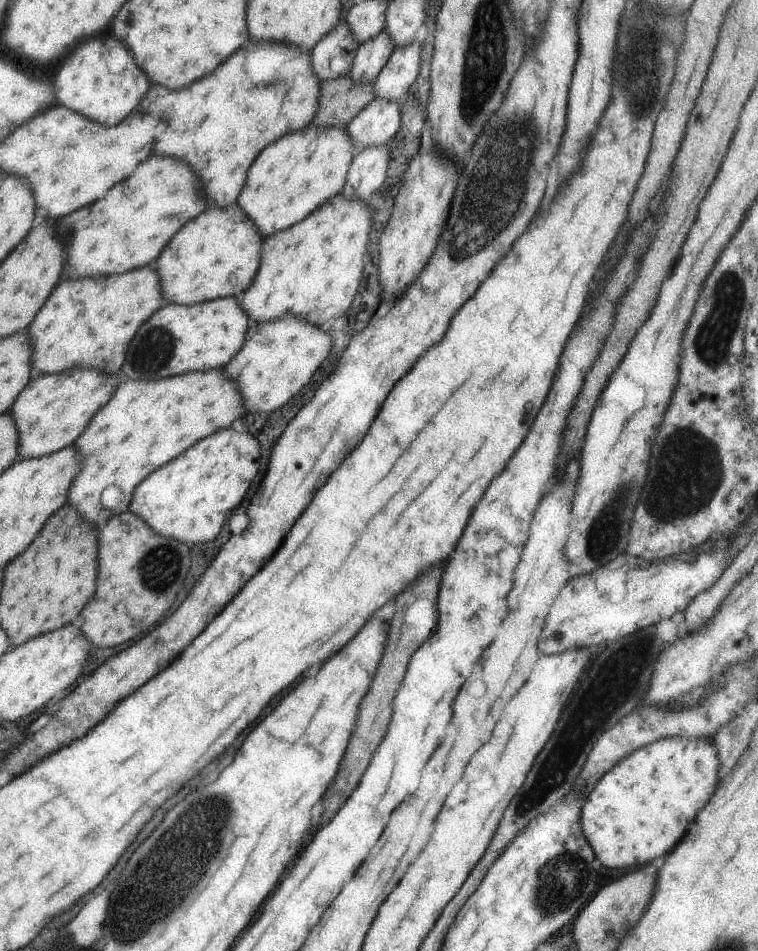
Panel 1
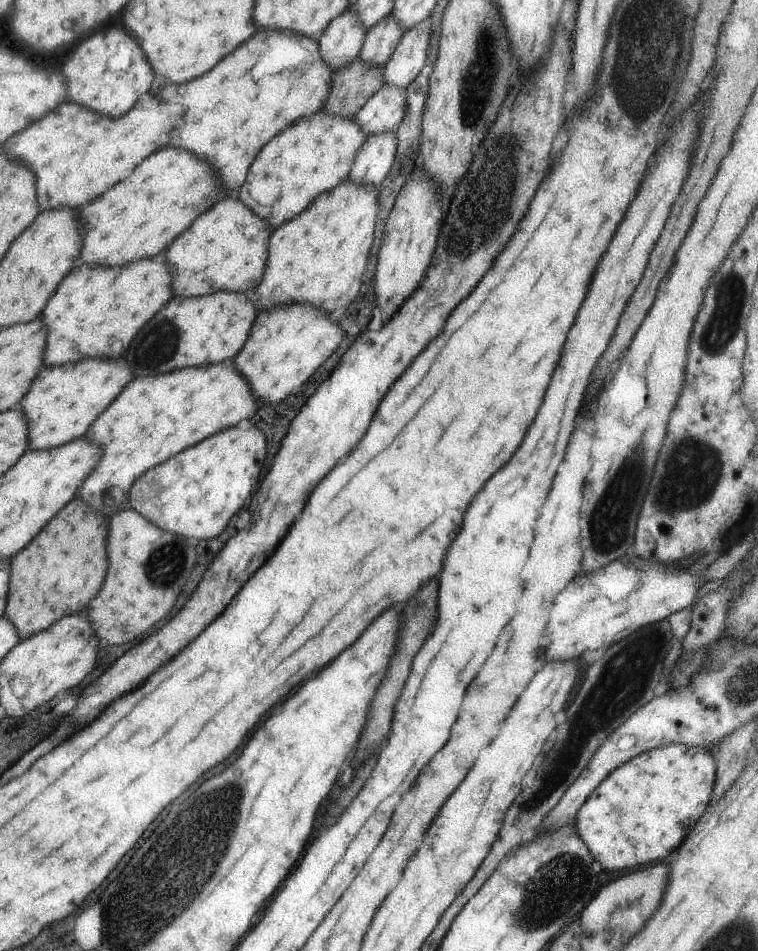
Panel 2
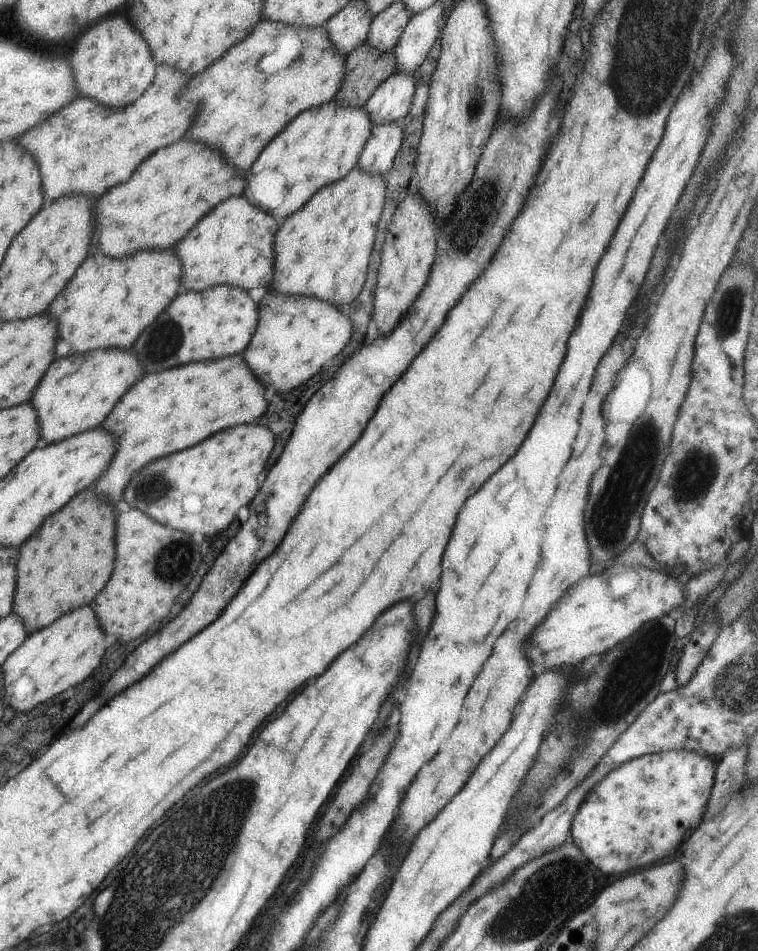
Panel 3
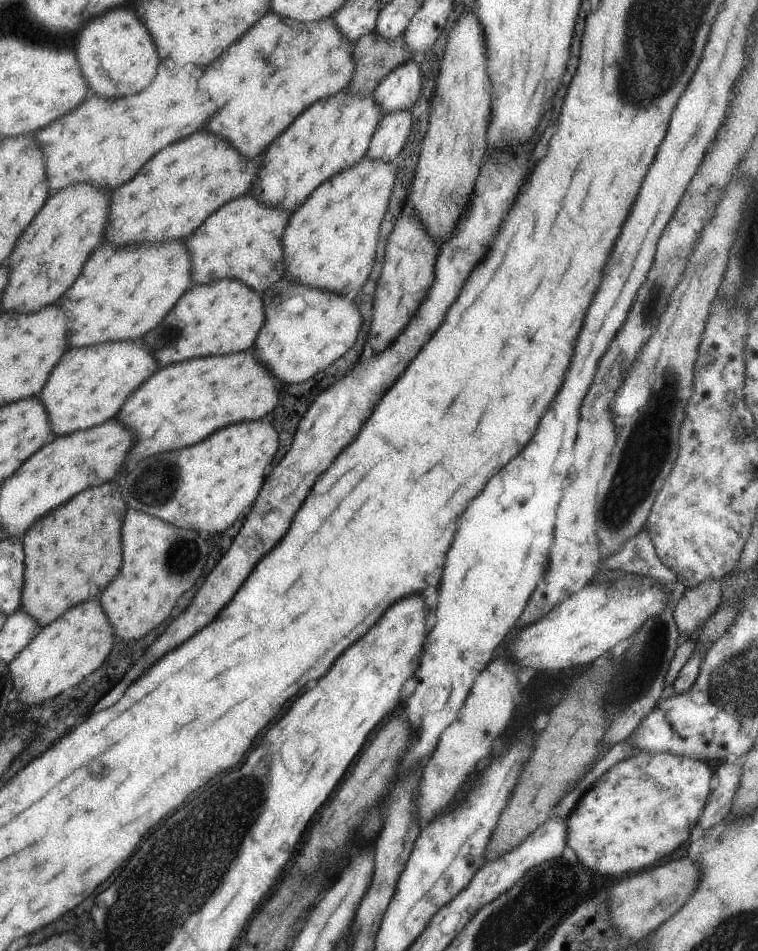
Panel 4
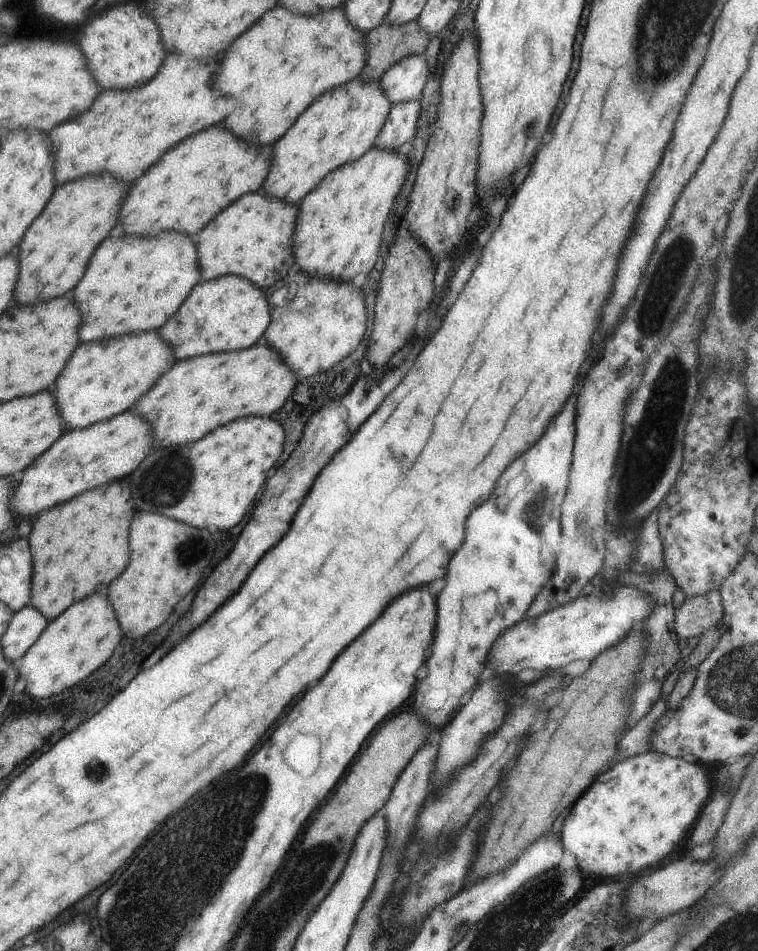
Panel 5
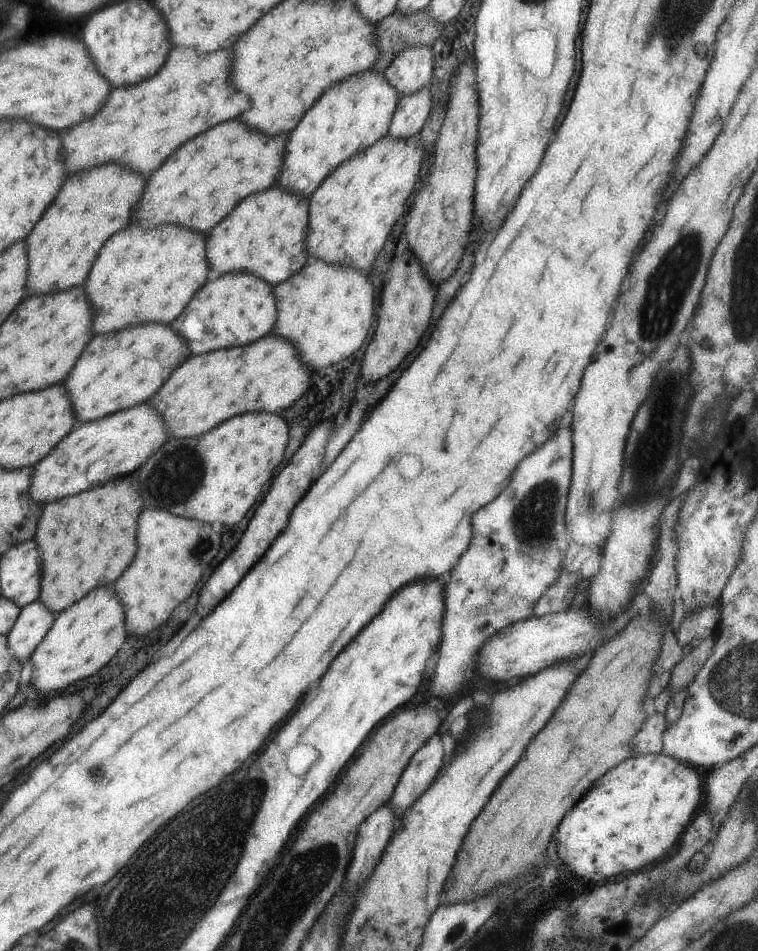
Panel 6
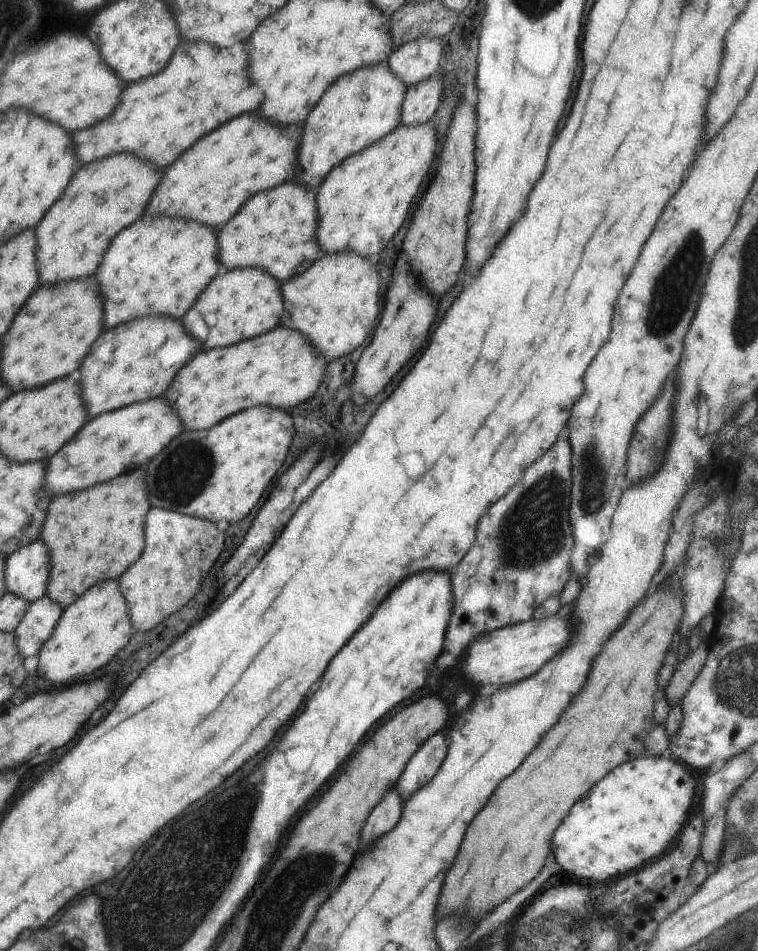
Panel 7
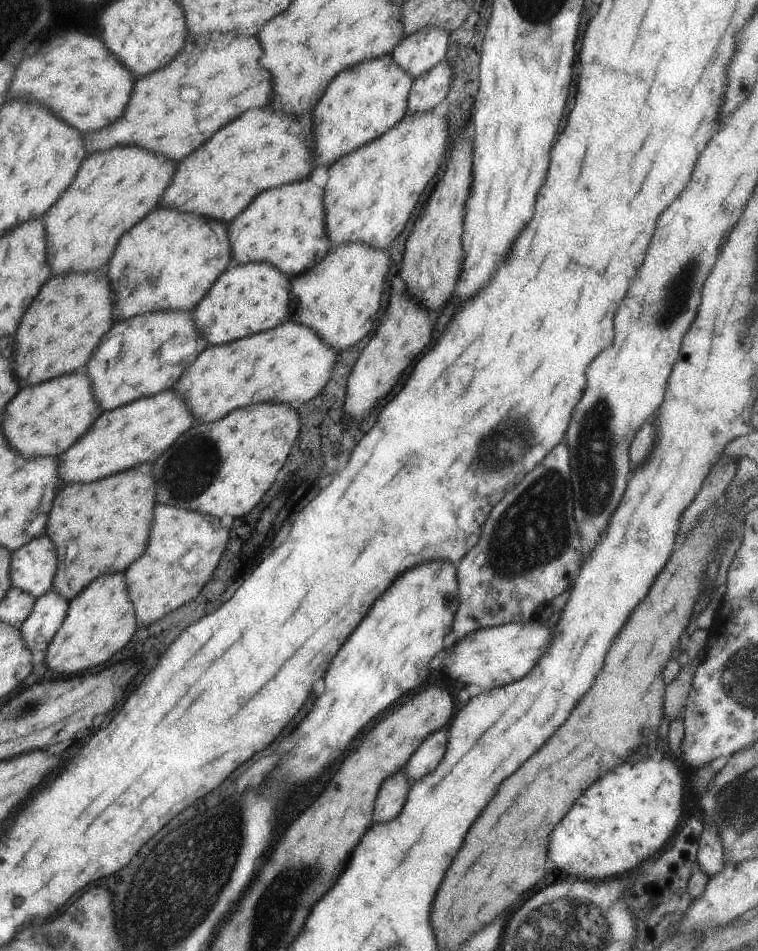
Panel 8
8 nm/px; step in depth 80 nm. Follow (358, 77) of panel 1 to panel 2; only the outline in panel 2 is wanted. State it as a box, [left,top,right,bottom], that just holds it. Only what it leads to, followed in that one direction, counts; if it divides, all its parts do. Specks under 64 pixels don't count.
[357,14,402,66]

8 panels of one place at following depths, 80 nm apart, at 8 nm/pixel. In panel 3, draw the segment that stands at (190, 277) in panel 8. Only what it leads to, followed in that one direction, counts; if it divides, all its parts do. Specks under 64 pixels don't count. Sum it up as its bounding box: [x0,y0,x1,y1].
[49,250,179,356]

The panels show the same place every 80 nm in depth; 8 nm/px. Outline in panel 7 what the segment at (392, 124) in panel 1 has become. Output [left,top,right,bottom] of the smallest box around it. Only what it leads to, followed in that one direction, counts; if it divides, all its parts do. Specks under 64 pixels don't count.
[387,36,442,87]

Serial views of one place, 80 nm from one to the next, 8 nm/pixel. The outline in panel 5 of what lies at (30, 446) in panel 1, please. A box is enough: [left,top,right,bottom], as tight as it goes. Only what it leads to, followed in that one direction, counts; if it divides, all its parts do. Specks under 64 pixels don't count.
[49,332,171,428]

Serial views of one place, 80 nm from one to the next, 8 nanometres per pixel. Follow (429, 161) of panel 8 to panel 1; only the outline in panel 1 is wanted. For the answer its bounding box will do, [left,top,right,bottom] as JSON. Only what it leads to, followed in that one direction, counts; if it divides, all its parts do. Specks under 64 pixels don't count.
[237,193,370,326]

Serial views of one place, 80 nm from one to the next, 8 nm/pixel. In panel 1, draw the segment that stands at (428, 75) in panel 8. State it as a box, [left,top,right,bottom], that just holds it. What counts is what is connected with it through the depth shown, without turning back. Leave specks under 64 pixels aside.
[339,144,389,202]

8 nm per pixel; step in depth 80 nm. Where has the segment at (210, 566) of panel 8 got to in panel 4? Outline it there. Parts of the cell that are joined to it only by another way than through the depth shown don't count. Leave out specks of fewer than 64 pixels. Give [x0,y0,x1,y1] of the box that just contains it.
[99,508,207,640]

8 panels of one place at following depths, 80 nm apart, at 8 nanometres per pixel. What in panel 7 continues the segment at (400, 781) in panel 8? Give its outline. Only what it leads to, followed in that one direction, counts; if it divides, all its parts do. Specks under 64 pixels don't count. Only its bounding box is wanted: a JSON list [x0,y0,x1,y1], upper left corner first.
[361,786,401,846]

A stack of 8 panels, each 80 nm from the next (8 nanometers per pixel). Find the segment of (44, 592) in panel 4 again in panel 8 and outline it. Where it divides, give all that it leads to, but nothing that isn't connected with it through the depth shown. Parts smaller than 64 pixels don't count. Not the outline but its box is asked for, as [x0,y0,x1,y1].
[45,462,155,602]

